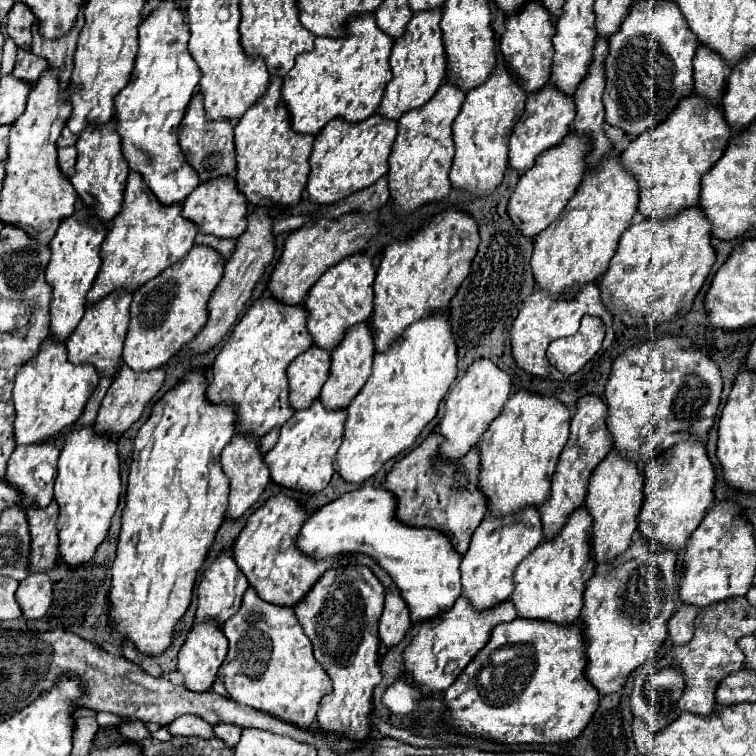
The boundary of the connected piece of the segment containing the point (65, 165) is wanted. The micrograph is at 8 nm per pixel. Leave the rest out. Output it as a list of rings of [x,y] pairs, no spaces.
[[[75,147],[59,149],[59,167],[61,167],[61,171],[67,177],[71,177],[75,173],[75,163],[77,163],[77,151],[75,151]]]

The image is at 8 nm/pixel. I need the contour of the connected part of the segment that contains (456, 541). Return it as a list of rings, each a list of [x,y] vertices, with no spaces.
[[[431,433],[421,445],[403,455],[387,473],[385,489],[397,497],[397,519],[411,527],[431,527],[445,533],[455,551],[461,555],[467,551],[469,541],[477,525],[487,515],[487,499],[479,489],[479,447],[471,447],[459,459],[445,459],[439,453],[439,445],[445,439],[439,433]]]

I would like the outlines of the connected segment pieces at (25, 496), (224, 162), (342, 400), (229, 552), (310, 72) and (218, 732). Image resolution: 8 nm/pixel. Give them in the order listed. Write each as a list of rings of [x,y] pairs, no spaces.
[[[53,439],[19,445],[15,447],[9,465],[7,479],[21,491],[21,505],[29,507],[37,503],[39,507],[47,507],[53,499],[53,483],[55,483],[55,463],[59,457],[59,445]]]
[[[195,93],[193,99],[189,101],[185,117],[179,125],[179,145],[191,167],[199,173],[201,181],[209,181],[219,175],[231,175],[235,171],[237,161],[235,161],[233,125],[227,123],[227,119],[217,119],[215,123],[211,123],[211,119],[203,115],[203,101],[199,99],[199,93]]]
[[[357,323],[355,327],[345,331],[339,345],[331,351],[331,373],[319,395],[325,407],[345,409],[351,403],[351,399],[361,391],[361,387],[365,385],[365,381],[371,375],[373,355],[375,355],[375,341],[373,341],[369,323]]]
[[[223,549],[203,571],[203,579],[197,587],[197,619],[215,619],[223,625],[237,611],[247,587],[247,577],[239,571],[233,549]]]
[[[353,15],[343,27],[343,37],[315,37],[315,51],[295,59],[293,69],[283,79],[281,93],[291,113],[291,127],[297,133],[317,135],[333,117],[357,123],[379,109],[383,91],[391,81],[389,55],[393,39],[377,27],[373,15]]]
[[[215,725],[213,727],[215,731],[215,737],[223,739],[229,747],[235,747],[239,743],[239,737],[241,737],[241,727],[221,727],[221,725]]]

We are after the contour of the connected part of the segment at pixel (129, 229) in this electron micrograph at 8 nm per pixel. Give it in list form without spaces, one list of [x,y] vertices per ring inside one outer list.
[[[129,171],[123,207],[113,217],[113,227],[109,227],[109,235],[101,245],[103,263],[93,287],[87,293],[87,305],[103,299],[119,287],[135,291],[189,253],[197,235],[197,227],[181,215],[181,209],[181,203],[163,205],[145,185],[143,177],[137,171]]]

